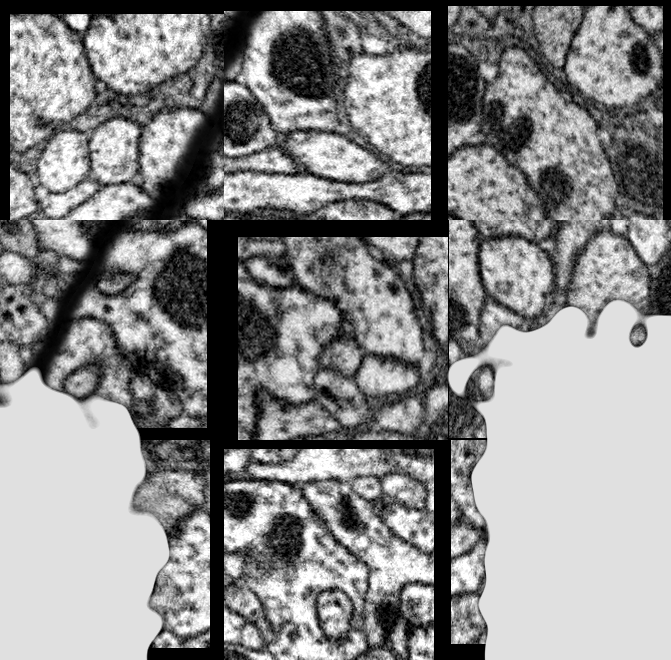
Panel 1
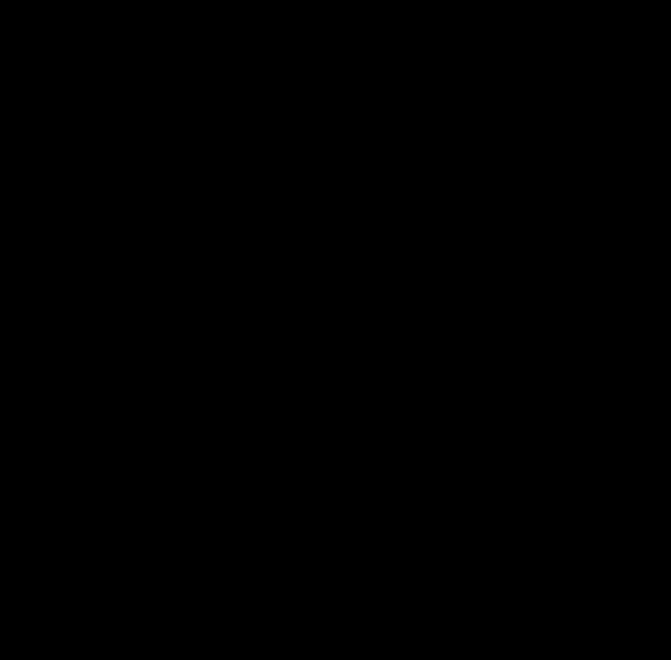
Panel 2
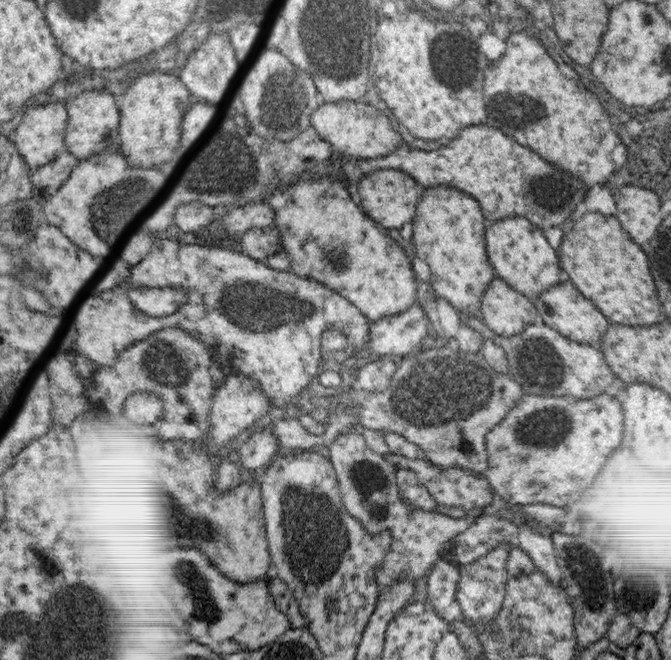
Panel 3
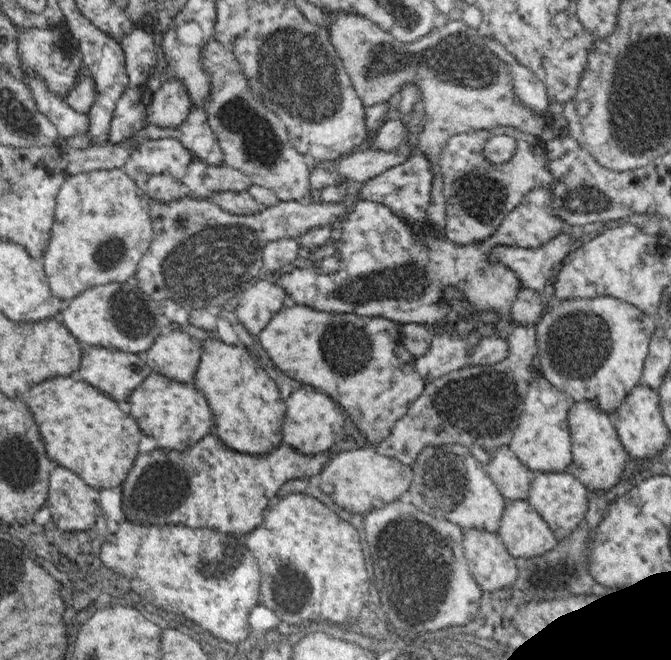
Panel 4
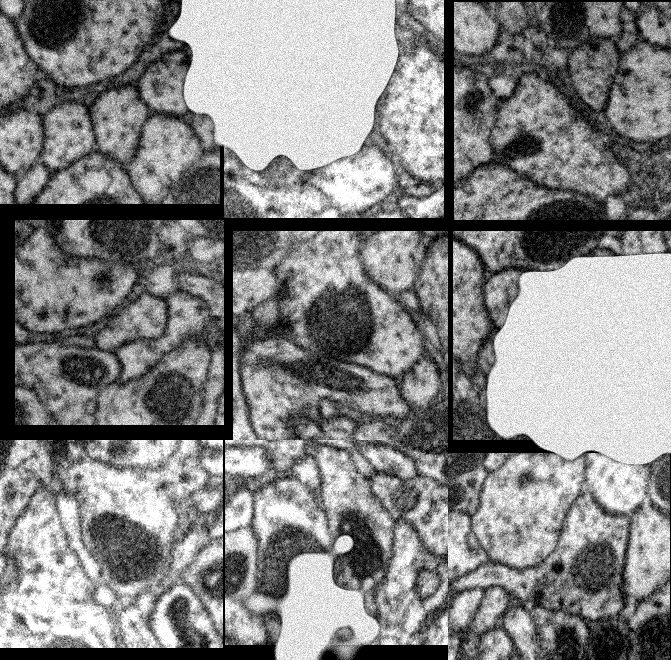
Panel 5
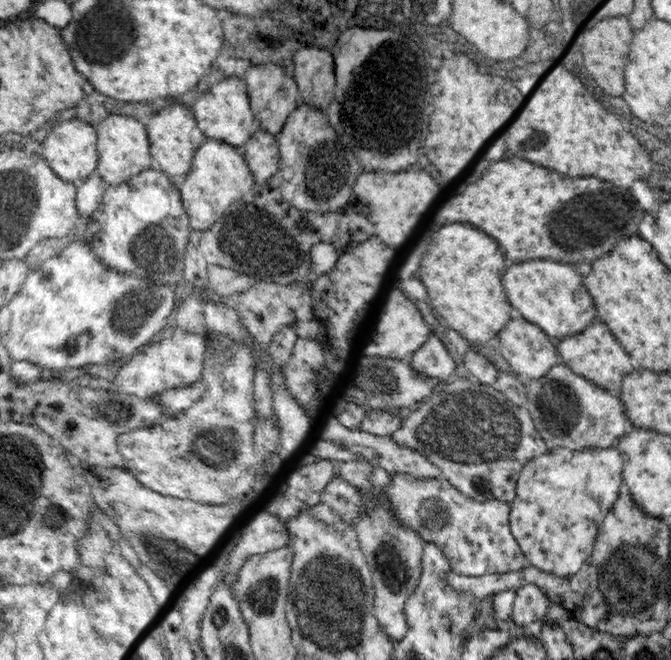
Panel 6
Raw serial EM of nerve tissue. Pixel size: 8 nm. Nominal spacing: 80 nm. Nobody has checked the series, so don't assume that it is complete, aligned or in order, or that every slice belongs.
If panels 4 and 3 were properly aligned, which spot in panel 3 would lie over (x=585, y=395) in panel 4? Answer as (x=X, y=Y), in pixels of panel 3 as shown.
(x=142, y=162)

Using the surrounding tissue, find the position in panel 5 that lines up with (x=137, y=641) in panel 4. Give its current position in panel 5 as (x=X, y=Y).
(x=624, y=108)

